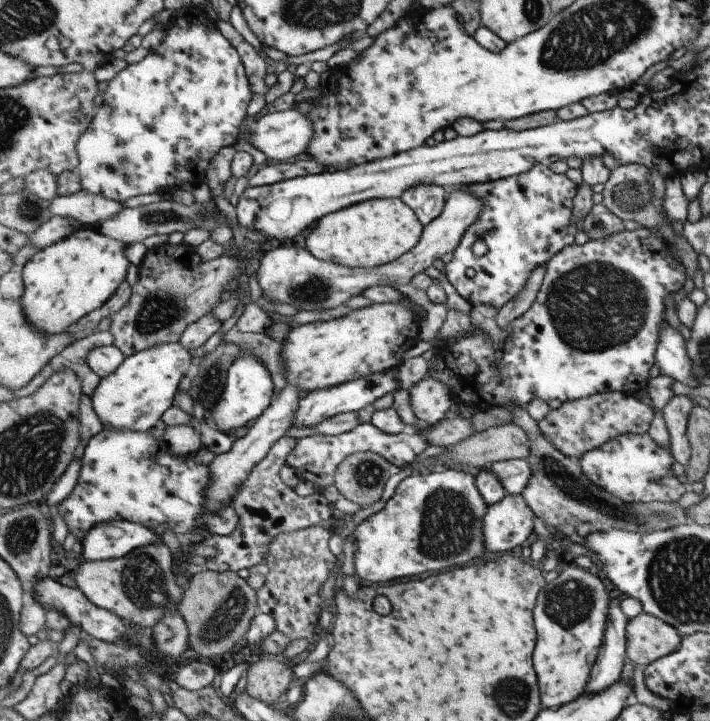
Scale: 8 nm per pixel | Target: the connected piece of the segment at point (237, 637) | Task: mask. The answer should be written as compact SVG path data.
M200 571L193 574L189 588L178 606L189 630L193 650L203 658L223 656L231 652L237 642L245 639L259 611L258 591L234 571Z

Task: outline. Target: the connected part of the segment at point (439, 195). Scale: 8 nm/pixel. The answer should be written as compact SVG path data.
M423 184L409 188L401 198L417 214L421 224L427 227L443 213L449 191L443 186Z

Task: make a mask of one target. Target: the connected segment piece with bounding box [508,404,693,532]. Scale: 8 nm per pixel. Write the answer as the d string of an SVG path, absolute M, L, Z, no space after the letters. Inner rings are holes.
M509 404L513 414L513 424L523 428L529 436L529 464L531 466L531 480L529 486L521 492L529 508L541 519L547 527L565 526L576 527L577 524L591 524L592 532L607 532L611 528L630 532L653 532L653 530L671 530L681 524L692 523L687 516L686 506L671 502L635 502L627 504L621 498L605 492L597 484L593 484L587 474L583 472L579 459L566 456L560 452L540 430L535 418L523 408Z

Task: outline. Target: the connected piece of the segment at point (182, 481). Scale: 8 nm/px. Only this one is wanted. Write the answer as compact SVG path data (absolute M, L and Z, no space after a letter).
M109 428L88 438L84 455L81 459L81 473L75 489L58 507L58 514L68 527L68 534L75 534L79 545L97 526L97 524L132 521L155 529L161 524L167 524L175 534L189 534L198 531L202 535L229 535L239 526L240 517L233 506L225 506L221 512L213 514L207 510L205 488L213 480L210 464L198 464L192 456L173 456L171 448L165 440L157 440L147 432Z

